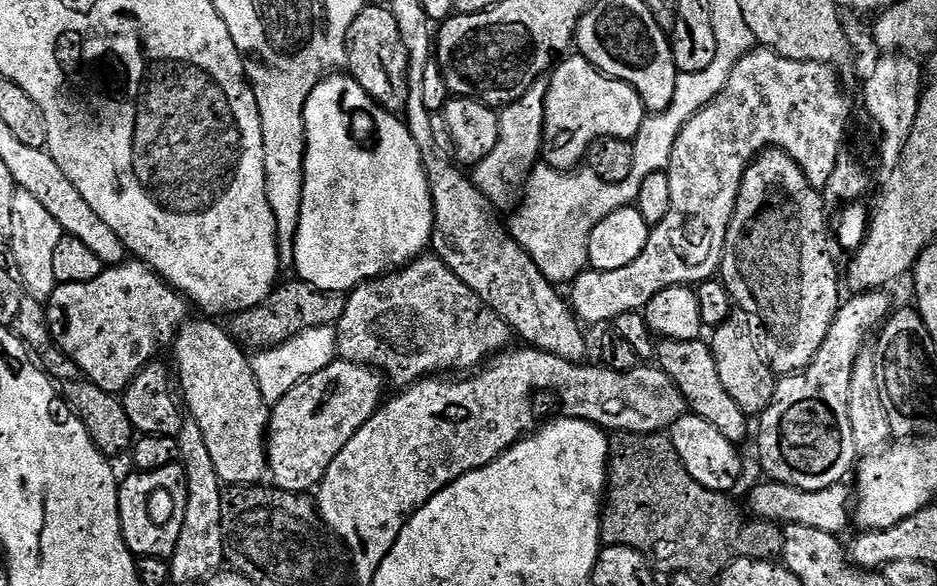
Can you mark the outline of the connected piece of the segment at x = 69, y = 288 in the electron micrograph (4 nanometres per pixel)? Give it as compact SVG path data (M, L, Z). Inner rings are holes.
M135 258L125 259L123 264L105 267L104 273L94 282L85 284L57 284L51 299L46 302L48 325L54 342L80 367L87 379L102 390L113 394L123 393L128 383L147 364L153 363L156 351L164 336L175 337L177 331L189 319L190 304L176 289L157 276L148 265Z

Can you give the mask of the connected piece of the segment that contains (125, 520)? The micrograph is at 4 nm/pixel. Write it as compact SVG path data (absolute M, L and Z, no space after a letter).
M177 462L170 466L162 466L162 470L154 470L153 472L133 471L133 476L128 476L119 481L120 486L120 525L122 526L122 534L124 541L133 556L139 558L142 556L158 556L161 558L171 557L174 546L178 546L178 534L182 534L182 526L186 518L186 498L188 497L188 479L186 478L186 470L183 464Z

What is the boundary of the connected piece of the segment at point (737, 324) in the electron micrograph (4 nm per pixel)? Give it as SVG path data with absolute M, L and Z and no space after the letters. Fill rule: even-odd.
M736 310L726 322L722 322L722 326L711 333L712 340L710 339L710 347L718 366L718 378L722 378L726 394L730 394L730 398L734 398L736 405L750 418L763 416L772 405L778 383L777 373L772 371L765 349L760 349L756 328L758 329L758 324L753 313Z

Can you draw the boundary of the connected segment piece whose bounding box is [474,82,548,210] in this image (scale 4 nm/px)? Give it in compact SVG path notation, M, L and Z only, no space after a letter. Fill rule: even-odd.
M541 82L530 86L518 102L508 105L500 112L500 133L498 146L482 158L482 162L475 165L474 179L482 190L484 197L497 209L511 209L521 199L528 176L541 159L544 150L544 126L547 83ZM513 203L513 204L512 204ZM512 204L512 205L511 205Z

